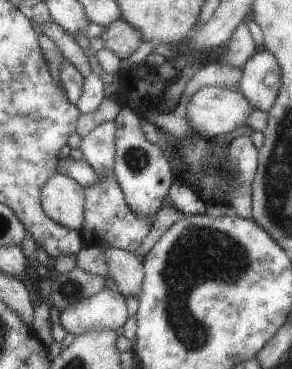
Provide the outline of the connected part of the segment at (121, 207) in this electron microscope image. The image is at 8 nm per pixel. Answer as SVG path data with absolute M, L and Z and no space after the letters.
M113 174L100 176L90 186L84 186L83 196L84 214L78 231L84 244L99 244L103 248L110 247L130 252L134 252L140 246L142 238L150 230L151 222L146 218L138 218L128 208Z

